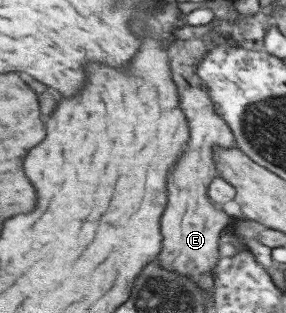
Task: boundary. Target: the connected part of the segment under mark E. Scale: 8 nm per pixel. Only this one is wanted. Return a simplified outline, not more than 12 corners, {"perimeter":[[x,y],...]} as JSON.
{"perimeter":[[191,39],[173,49],[189,147],[169,175],[156,263],[197,281],[229,223],[205,191],[216,148],[235,145],[193,73]]}

